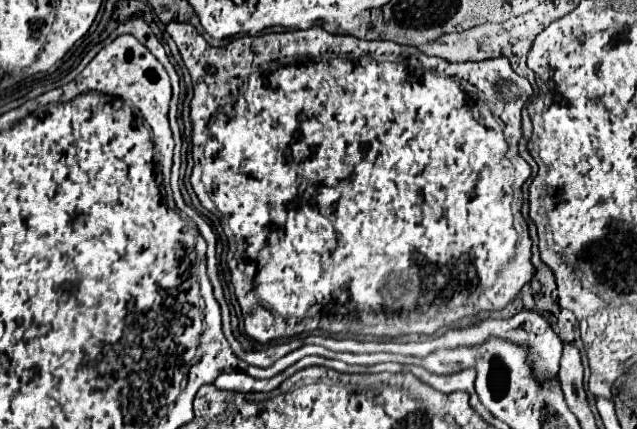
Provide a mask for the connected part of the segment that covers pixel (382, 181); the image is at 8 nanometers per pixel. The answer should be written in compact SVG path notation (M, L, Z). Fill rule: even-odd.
M169 22L167 24L167 32L171 34L171 38L175 40L179 52L181 52L181 58L187 66L187 70L191 72L191 80L193 80L193 86L195 86L195 96L193 96L193 102L191 102L191 118L193 118L193 160L195 160L195 168L193 168L193 174L191 174L191 184L193 184L193 190L197 192L201 204L213 212L219 220L221 220L221 226L223 230L227 232L227 238L229 238L229 256L227 256L227 262L229 262L229 270L231 270L231 282L235 286L235 294L237 294L237 302L241 306L241 312L243 312L243 318L245 318L245 332L255 338L257 342L261 344L267 344L271 340L281 340L281 338L293 338L297 334L303 334L303 332L313 332L313 330L325 330L329 334L337 334L337 332L353 332L353 334L363 334L363 336L401 336L401 334L433 334L437 328L443 328L443 326L453 326L455 322L459 322L461 318L465 316L473 316L481 310L501 310L505 304L509 304L517 294L519 290L527 284L527 280L531 280L531 264L529 264L529 258L531 258L531 244L529 244L529 250L527 250L527 258L523 256L517 256L519 254L519 234L515 228L527 228L527 222L521 218L521 202L523 202L523 194L521 194L521 186L527 178L523 178L523 162L519 162L521 158L517 158L513 152L511 152L511 144L507 146L507 140L505 140L505 132L509 134L509 138L513 138L517 132L521 132L521 108L525 106L527 98L531 98L533 94L533 88L529 84L527 78L515 74L509 66L509 60L507 58L491 58L491 60L483 60L483 62L463 62L463 64L451 64L443 58L429 58L425 54L421 54L417 48L409 48L409 46L399 46L395 42L383 42L383 40L359 40L359 38L349 38L349 36L337 36L337 34L329 34L325 32L323 28L315 26L315 28L309 28L309 30L293 30L293 32L271 32L265 36L259 38L259 44L257 44L257 38L255 42L251 40L249 46L255 44L255 52L249 48L251 54L233 54L233 42L225 48L213 48L205 42L205 38L191 26L191 24L181 24L181 22ZM263 58L263 64L241 64L241 62L249 62L249 60L261 60ZM511 202L515 204L513 208L517 208L517 216L515 216L515 228L513 228L513 216L511 216Z

